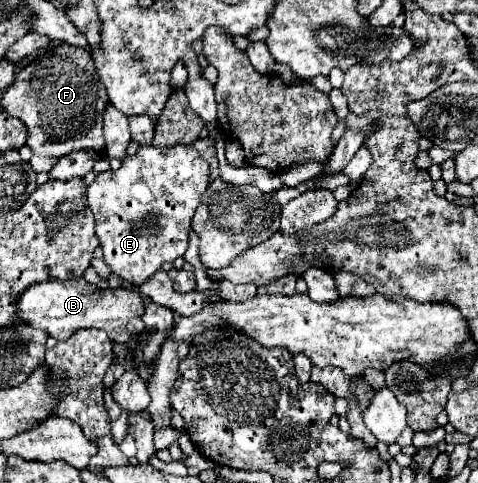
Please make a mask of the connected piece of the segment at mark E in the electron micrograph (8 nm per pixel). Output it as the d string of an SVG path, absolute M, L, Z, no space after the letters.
M143 145L133 157L123 159L121 169L97 173L95 181L87 187L87 205L95 217L95 233L99 237L101 249L105 253L105 263L111 273L121 277L125 283L139 287L155 271L159 271L163 263L181 257L189 247L191 219L207 185L209 165L193 147L187 145L175 145L167 149Z

